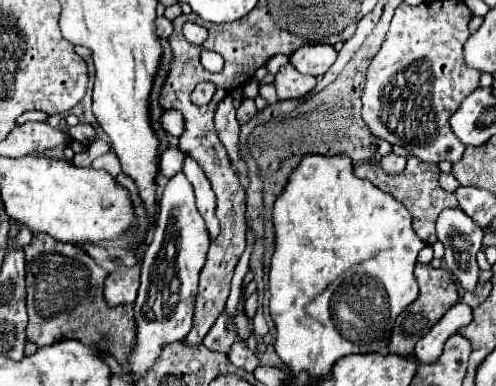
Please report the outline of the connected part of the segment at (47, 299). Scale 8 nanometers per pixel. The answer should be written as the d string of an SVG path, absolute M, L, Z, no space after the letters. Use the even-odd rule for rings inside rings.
M35 233L33 241L25 245L27 263L27 341L37 347L53 345L61 339L81 339L85 343L97 343L107 333L109 341L105 349L117 359L117 363L129 369L129 357L137 345L133 321L133 305L109 307L103 289L109 271L103 269L85 249L77 245L59 243L45 233Z

